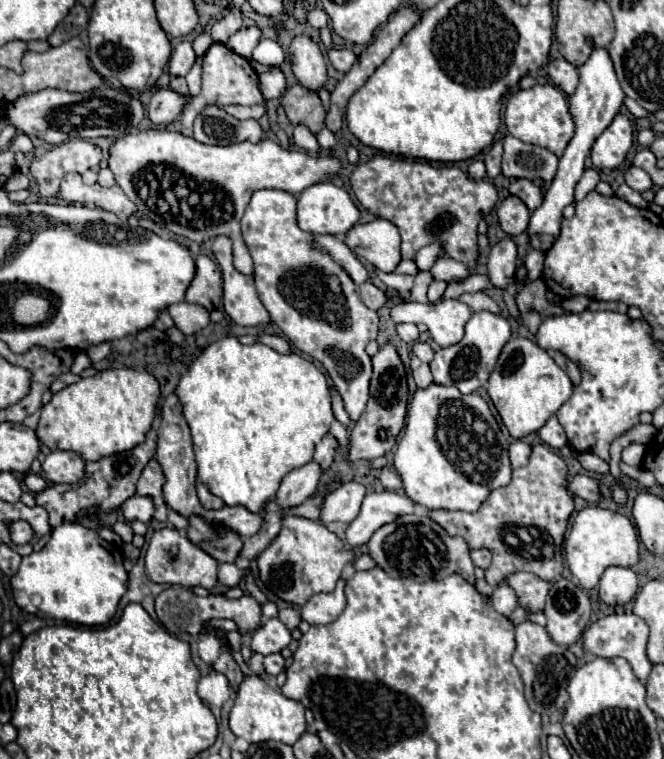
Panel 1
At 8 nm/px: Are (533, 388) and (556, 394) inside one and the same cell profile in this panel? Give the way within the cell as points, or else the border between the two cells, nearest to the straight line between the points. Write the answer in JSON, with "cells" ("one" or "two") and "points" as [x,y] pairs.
{"cells":"one","points":[[544,387]]}

